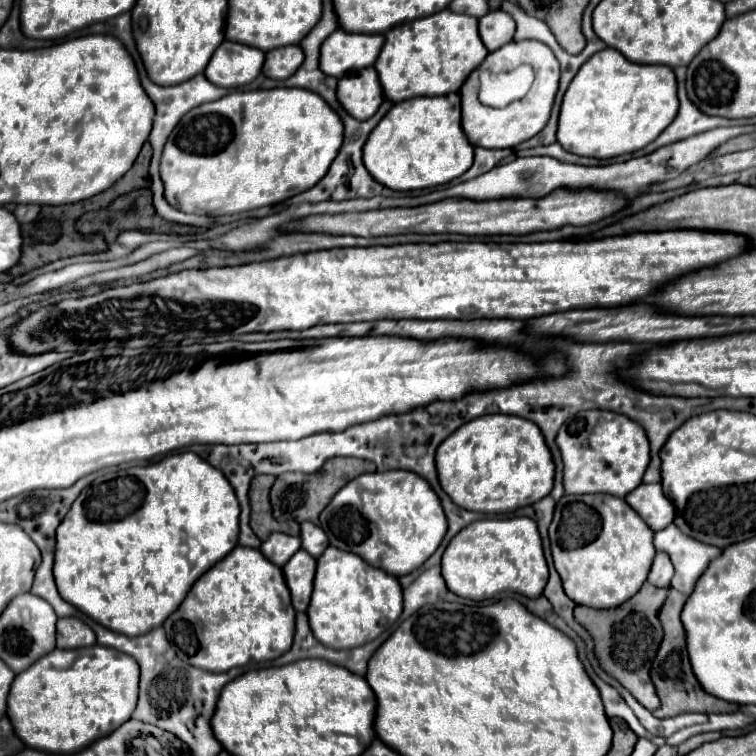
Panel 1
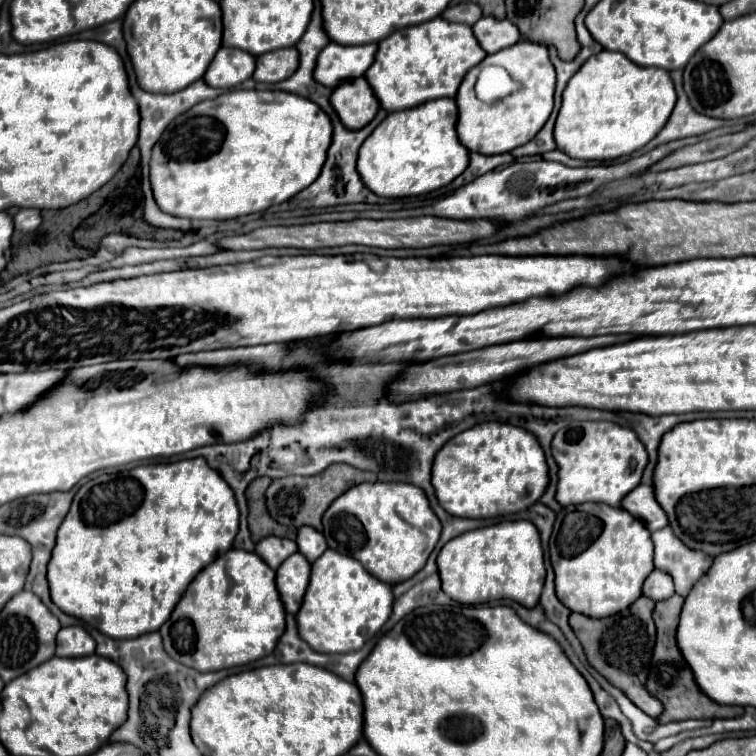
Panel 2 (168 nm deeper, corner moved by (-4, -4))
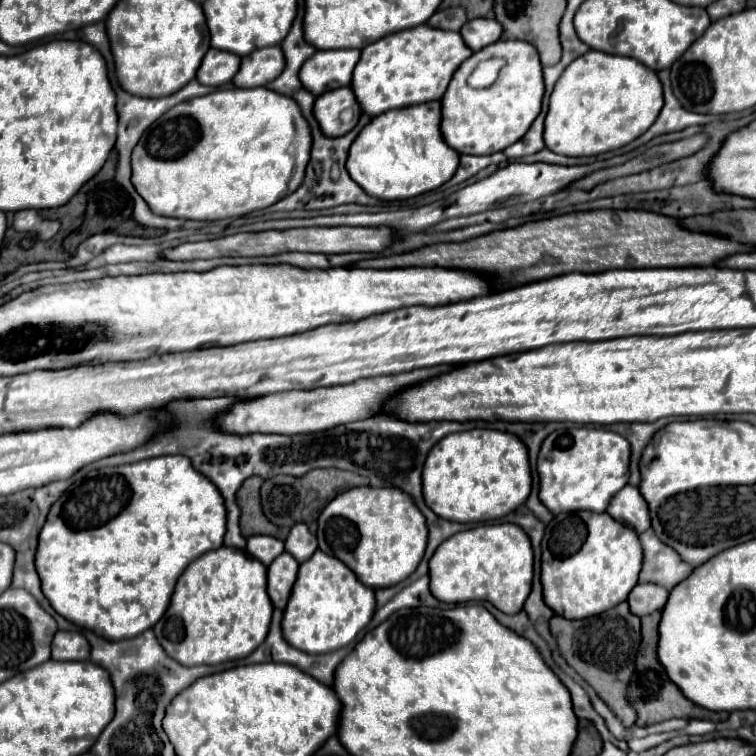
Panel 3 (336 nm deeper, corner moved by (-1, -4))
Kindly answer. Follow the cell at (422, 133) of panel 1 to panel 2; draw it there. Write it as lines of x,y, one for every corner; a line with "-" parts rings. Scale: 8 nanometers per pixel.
435,99
413,109
389,113
359,149
357,171
365,187
381,197
401,199
431,193
451,183
469,165
469,151
459,143
455,123
457,105
453,99

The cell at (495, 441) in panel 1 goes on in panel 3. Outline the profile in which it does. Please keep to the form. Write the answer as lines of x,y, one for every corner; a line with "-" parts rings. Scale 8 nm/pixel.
470,429
444,437
424,463
422,475
426,505
448,521
492,521
516,511
532,491
528,449
514,433
494,429

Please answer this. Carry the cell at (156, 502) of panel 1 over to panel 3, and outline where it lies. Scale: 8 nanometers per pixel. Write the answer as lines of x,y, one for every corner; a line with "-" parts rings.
154,457
78,475
40,531
36,569
46,599
64,619
104,639
130,639
160,621
178,577
192,561
218,549
224,533
226,505
218,487
198,473
188,457

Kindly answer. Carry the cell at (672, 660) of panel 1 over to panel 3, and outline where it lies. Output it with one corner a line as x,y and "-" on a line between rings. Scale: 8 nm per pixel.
654,611
654,613
642,617
642,651
636,657
636,673
632,675
632,683
630,683
630,689
628,689
628,701
632,703
632,707
638,713
636,727
660,723
660,721
674,719
674,717
726,721
730,713
722,713
722,711
716,713
716,711
704,709
704,707
692,703
688,697
684,697
684,693
674,685
674,681
668,677
666,669
658,661
658,625
660,625
660,613
662,611

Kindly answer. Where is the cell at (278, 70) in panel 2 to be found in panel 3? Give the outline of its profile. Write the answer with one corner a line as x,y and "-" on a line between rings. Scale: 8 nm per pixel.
264,47
242,57
240,71
234,77
236,87
262,87
284,71
286,59
280,47

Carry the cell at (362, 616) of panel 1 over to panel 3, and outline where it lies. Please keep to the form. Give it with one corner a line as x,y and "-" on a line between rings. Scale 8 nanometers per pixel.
316,551
308,561
300,565
296,587
292,589
292,599
284,609
282,631
284,639
306,653
320,655
346,647
356,639
356,635
370,623
376,611
374,589
360,583
354,571
340,563
340,559

